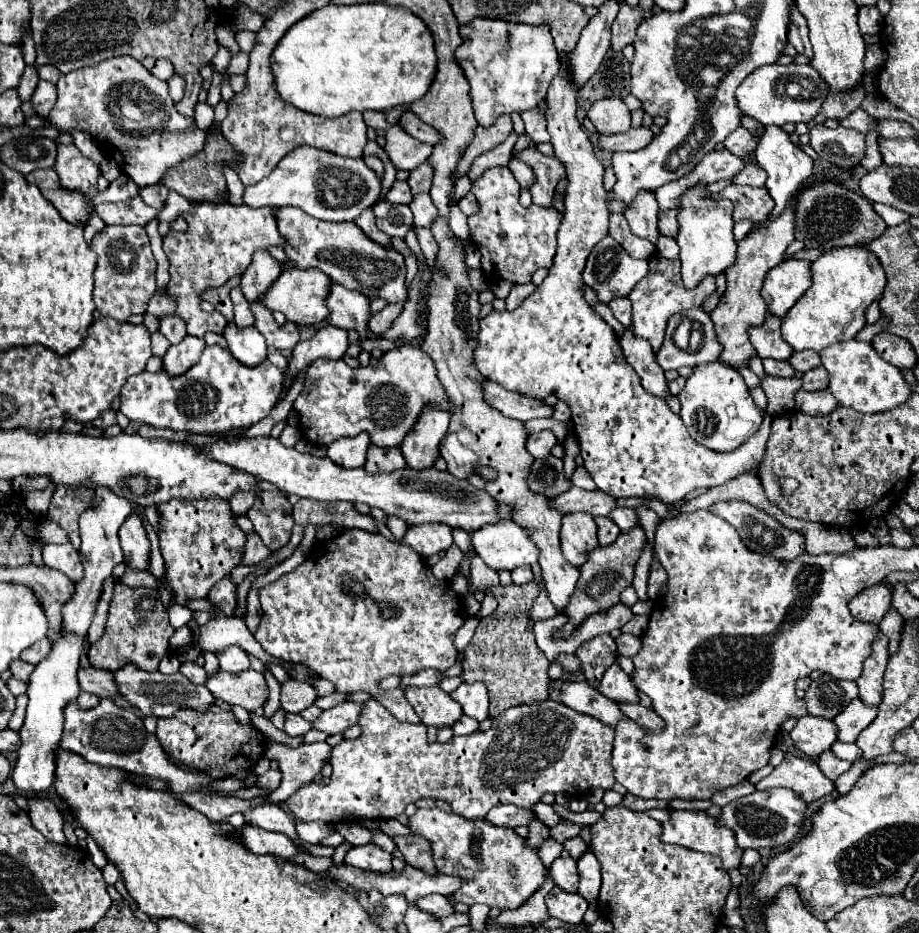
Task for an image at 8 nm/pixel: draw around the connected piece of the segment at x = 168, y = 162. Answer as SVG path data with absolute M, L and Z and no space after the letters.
M130 56L110 58L98 66L64 74L56 86L58 100L48 116L50 122L60 130L76 128L88 132L112 154L120 170L136 182L138 190L156 184L168 168L198 154L205 144L206 132L176 112L166 82L154 78Z

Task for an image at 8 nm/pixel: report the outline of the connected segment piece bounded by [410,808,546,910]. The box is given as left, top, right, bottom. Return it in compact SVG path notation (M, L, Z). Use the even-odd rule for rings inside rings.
M438 808L418 810L410 818L412 834L432 842L436 868L444 874L464 878L460 890L454 892L456 902L486 904L490 908L510 910L522 906L544 882L546 870L538 852L528 848L512 828L498 828L482 820L466 820L458 814L448 814Z

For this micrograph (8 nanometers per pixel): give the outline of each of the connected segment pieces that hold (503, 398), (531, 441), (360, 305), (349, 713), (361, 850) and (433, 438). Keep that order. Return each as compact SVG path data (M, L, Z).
M490 378L484 380L482 390L484 390L484 400L508 418L526 422L532 418L550 418L552 416L552 406L546 406L540 400L522 396L518 392L510 392L510 390L498 386L498 382L494 382Z
M542 430L528 436L526 450L532 454L532 458L546 458L554 444L556 444L556 436L550 430Z
M332 282L326 296L326 306L330 310L328 324L346 330L354 328L362 338L368 340L380 338L366 330L366 324L370 320L370 300L364 294L358 294L358 290L346 290L346 286Z
M344 702L344 704L338 704L330 710L324 710L314 722L312 722L312 728L314 730L320 730L324 734L338 734L338 732L344 732L346 728L354 726L358 722L358 716L360 716L360 710L362 710L362 704L354 704L354 702Z
M376 844L354 846L346 854L344 862L350 864L350 866L368 870L368 872L390 872L392 870L392 854L378 848Z
M424 410L414 426L414 432L406 436L402 442L402 454L406 458L406 466L412 470L424 470L426 466L434 466L440 458L440 442L448 430L450 414L442 410Z

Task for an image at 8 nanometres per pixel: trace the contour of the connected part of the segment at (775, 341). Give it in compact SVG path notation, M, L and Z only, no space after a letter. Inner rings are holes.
M766 316L766 322L754 330L750 330L750 342L756 348L760 358L776 358L788 360L794 354L792 346L780 336L780 318Z

